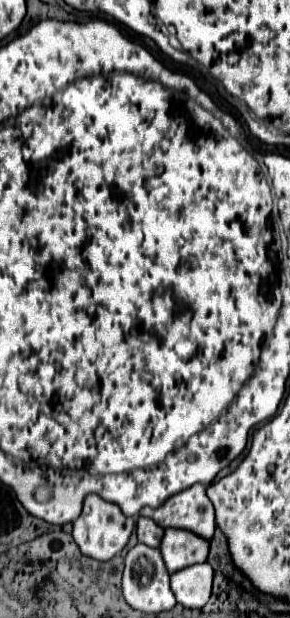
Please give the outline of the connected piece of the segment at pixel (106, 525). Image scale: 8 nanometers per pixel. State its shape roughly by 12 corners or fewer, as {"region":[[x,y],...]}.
{"region":[[87,495],[73,521],[83,555],[109,561],[127,545],[135,517]]}

